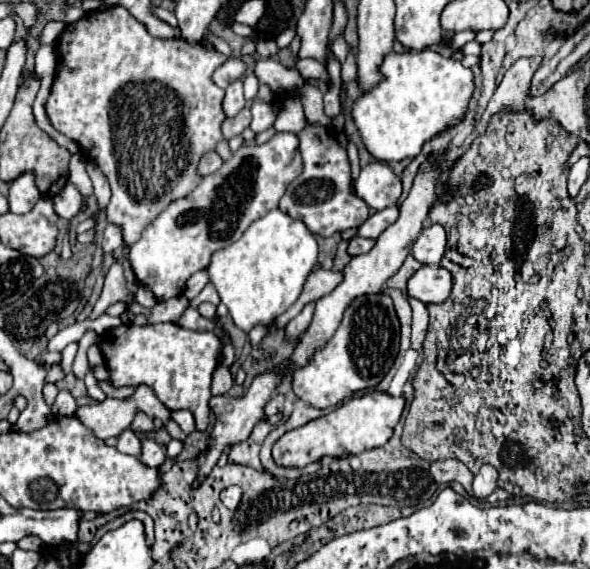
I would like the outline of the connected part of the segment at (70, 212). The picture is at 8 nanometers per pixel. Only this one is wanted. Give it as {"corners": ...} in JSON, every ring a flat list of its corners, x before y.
{"corners":[[68,182,68,184,64,186,62,194,58,194,58,196,52,198,52,202,54,202,54,212,56,212,60,218,72,220,72,218,78,214,80,206,82,206,82,200,84,200,84,196,76,190,74,184]]}

